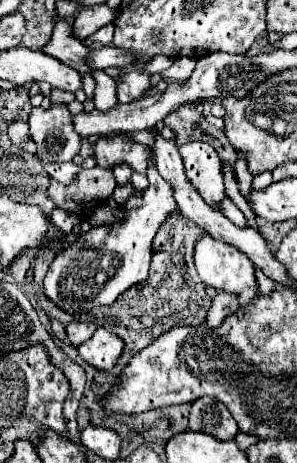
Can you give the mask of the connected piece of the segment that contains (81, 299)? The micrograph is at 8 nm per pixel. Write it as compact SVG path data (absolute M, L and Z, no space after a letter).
M150 155L148 159L146 173L150 181L148 191L134 193L126 201L126 215L114 227L116 235L108 235L108 227L92 227L52 261L50 271L44 279L44 293L64 311L78 315L86 313L86 307L112 305L120 293L136 283L142 283L148 277L152 239L166 215L177 209L177 203L170 183L164 181L154 167L154 155Z

